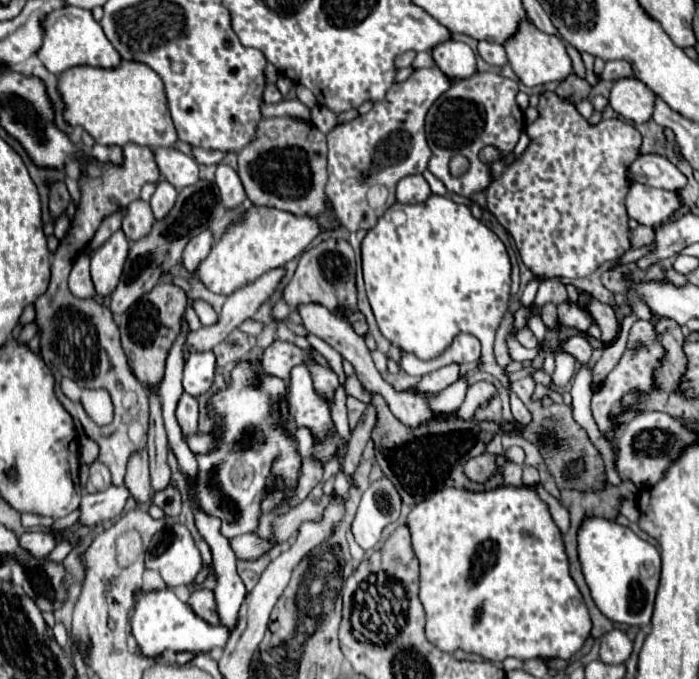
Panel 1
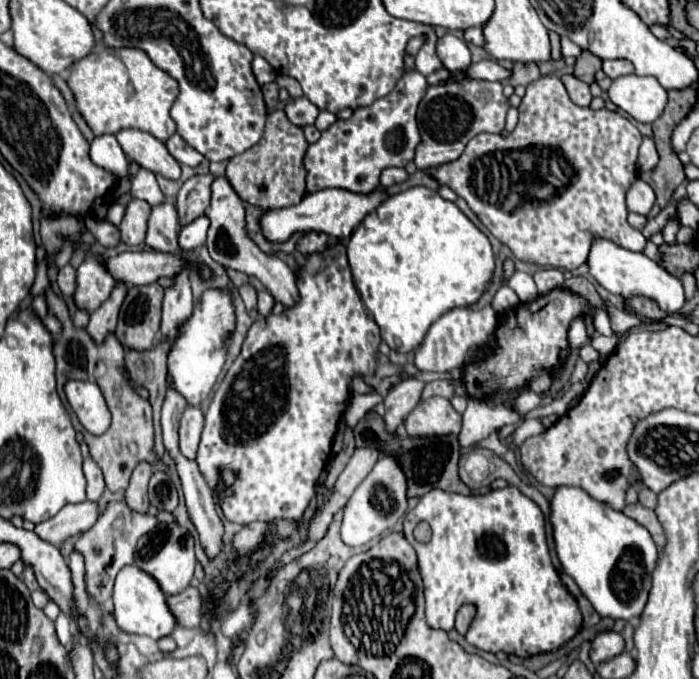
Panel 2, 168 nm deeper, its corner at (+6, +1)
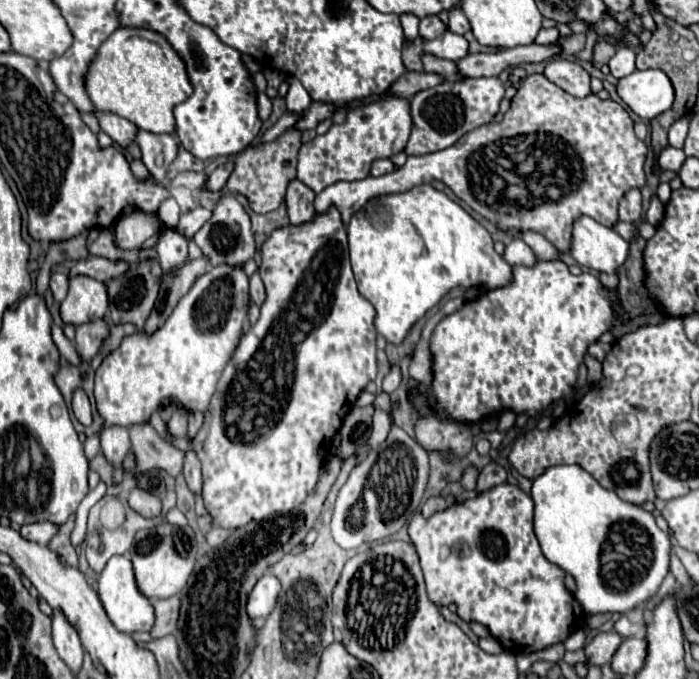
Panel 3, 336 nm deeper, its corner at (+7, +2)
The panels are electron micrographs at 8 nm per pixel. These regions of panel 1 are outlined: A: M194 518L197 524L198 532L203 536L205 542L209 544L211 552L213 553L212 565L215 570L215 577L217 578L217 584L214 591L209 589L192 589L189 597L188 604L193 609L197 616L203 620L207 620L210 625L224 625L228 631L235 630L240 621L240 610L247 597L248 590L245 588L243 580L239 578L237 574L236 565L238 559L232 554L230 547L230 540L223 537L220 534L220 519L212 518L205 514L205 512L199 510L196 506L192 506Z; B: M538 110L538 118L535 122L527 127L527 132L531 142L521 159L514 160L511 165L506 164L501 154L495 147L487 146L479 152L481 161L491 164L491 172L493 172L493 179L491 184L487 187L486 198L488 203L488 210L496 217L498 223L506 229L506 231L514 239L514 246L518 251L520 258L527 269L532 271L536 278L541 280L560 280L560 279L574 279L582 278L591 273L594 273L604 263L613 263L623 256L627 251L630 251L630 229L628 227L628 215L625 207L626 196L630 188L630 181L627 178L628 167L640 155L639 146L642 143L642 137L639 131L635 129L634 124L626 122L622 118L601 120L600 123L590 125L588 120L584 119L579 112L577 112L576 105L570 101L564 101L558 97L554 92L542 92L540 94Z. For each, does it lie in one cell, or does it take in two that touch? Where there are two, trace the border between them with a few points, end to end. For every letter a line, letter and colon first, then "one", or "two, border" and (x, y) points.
A: two, border (214, 591), (216, 612), (220, 623)
B: one

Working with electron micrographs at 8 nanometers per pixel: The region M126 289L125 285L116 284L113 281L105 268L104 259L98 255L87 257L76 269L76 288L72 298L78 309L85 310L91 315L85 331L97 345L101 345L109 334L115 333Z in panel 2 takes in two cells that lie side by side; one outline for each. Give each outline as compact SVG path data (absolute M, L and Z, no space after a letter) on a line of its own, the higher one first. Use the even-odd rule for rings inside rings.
M93 255L76 269L76 288L72 298L78 309L91 314L109 299L116 285L105 268L104 259Z
M117 284L112 290L111 295L109 295L109 299L97 308L95 312L90 314L89 324L87 324L85 331L97 345L101 345L109 334L115 333L126 289L125 285Z

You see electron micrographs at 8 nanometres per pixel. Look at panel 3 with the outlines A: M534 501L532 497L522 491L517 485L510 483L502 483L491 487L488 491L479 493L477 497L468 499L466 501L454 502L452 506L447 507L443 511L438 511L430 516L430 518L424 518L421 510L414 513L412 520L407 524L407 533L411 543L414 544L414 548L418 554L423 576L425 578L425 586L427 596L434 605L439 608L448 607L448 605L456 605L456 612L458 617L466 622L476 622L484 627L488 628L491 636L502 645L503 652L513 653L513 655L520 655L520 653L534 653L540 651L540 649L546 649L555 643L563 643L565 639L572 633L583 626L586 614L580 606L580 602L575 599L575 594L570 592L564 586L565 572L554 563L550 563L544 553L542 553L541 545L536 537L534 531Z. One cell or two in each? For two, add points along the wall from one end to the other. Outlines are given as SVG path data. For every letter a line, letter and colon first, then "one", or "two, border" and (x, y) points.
A: one

